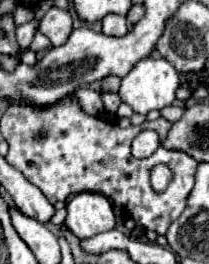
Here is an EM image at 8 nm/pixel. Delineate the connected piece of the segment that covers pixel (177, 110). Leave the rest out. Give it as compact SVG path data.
M170 105L160 110L160 114L163 118L166 118L168 121L174 123L182 117L184 111L185 107Z

